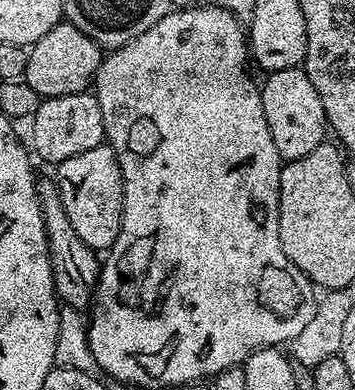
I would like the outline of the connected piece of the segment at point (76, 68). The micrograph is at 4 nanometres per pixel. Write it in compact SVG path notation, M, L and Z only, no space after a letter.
M61 21L54 25L54 29L50 29L50 33L46 33L46 37L42 37L38 42L33 43L27 48L28 60L26 61L26 73L23 82L30 85L30 89L34 89L34 93L38 93L44 99L63 99L65 97L76 97L93 86L96 78L96 71L100 68L102 58L102 49L90 37L86 37L86 33L82 33L82 29L78 29L75 25L67 21Z

